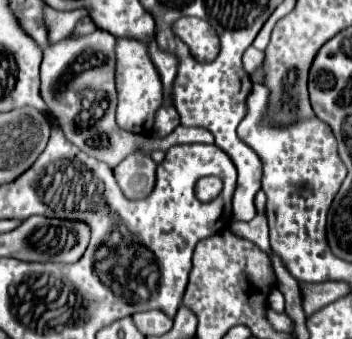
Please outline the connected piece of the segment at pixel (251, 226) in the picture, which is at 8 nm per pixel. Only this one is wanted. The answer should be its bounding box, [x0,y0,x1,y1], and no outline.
[229,215,271,255]

